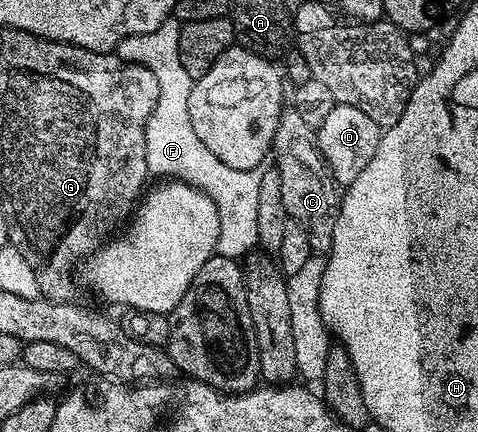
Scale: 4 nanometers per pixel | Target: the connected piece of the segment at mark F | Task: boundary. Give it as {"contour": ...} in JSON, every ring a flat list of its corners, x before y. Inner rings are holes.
{"contour":[[169,18,162,22,162,26,158,26,158,30,122,38,114,52,132,64,146,66,160,83,156,109,150,114,144,127,146,166,149,173,153,177,160,176,156,178,182,180,205,192,218,210,220,233,216,252,239,261,259,245,258,186,262,186,262,171,260,168,234,170,234,166,226,166,226,162,222,162,222,158,214,158,214,154,210,154,210,150,202,146,202,138,194,134,194,126,190,126,190,94,194,81,190,74,186,74,186,66,182,66,178,50,181,27,181,21]]}

